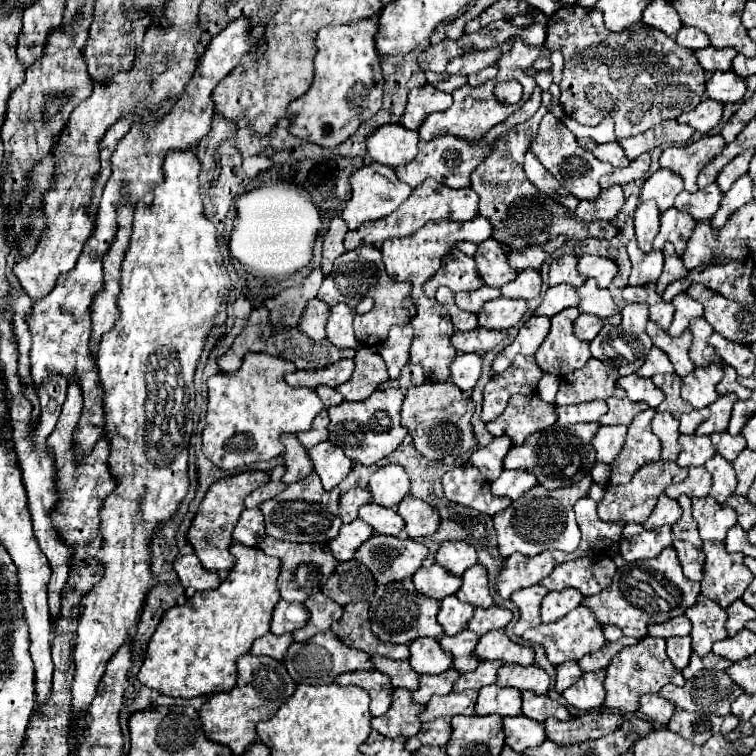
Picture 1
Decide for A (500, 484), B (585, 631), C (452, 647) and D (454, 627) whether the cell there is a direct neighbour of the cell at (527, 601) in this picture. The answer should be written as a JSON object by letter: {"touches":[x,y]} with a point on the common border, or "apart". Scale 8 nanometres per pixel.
{"A":"apart","B":{"touches":[531,627]},"C":"apart","D":"apart"}

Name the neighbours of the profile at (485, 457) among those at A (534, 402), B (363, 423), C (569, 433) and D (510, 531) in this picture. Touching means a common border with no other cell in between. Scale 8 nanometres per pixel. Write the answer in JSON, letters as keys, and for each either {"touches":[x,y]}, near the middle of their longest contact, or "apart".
{"A":{"touches":[506,437]},"B":"apart","C":{"touches":[504,457]},"D":"apart"}

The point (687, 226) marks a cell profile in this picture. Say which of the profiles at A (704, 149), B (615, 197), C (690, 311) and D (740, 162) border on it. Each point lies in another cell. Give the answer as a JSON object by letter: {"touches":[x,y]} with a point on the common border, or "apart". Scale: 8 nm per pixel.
{"A":"apart","B":"apart","C":"apart","D":"apart"}

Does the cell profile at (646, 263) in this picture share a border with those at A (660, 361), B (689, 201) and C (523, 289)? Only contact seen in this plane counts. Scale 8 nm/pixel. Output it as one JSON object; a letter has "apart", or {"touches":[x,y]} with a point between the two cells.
{"A":"apart","B":"apart","C":"apart"}

